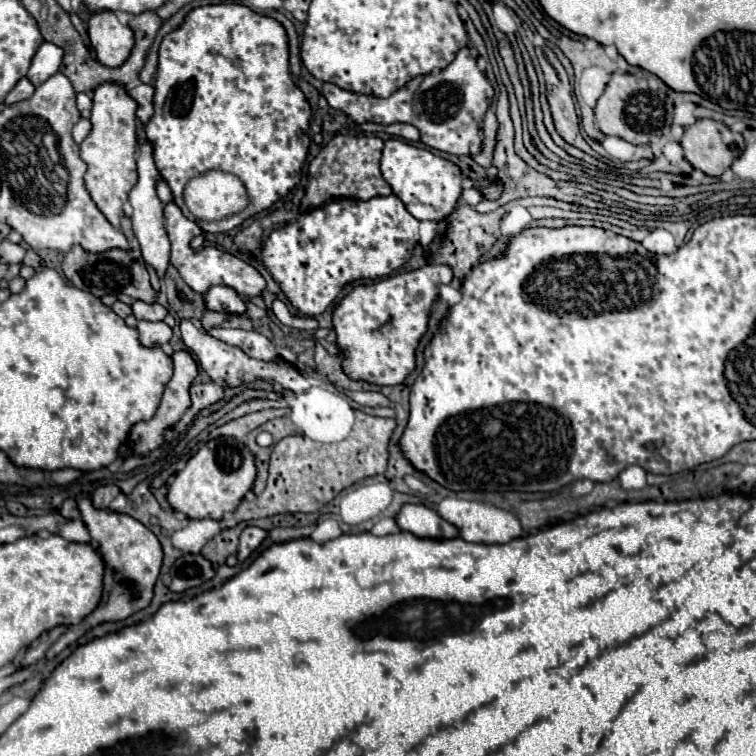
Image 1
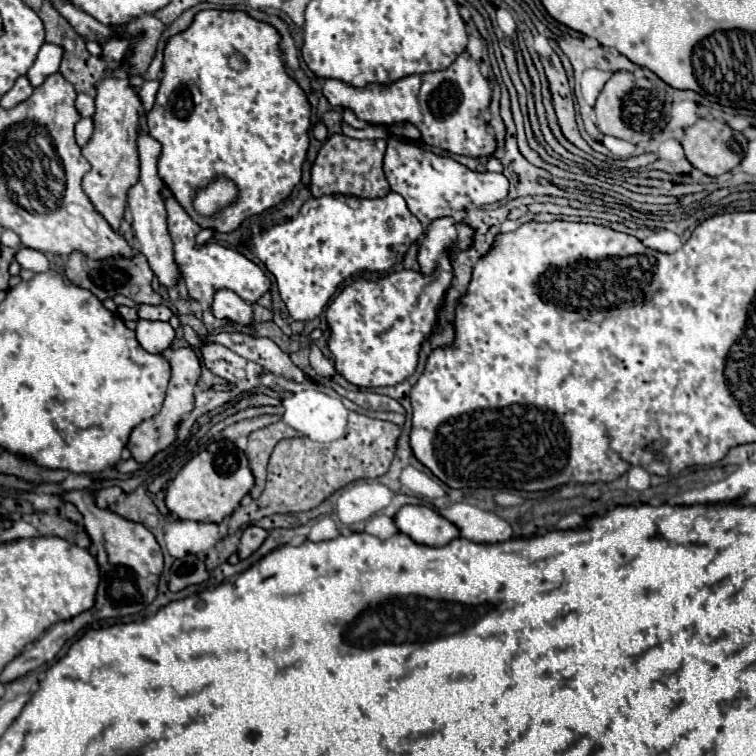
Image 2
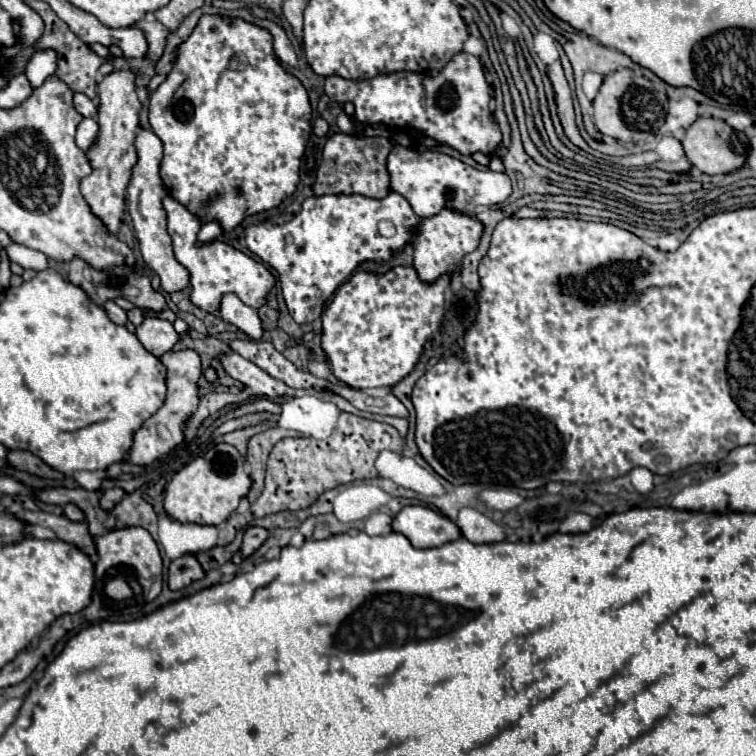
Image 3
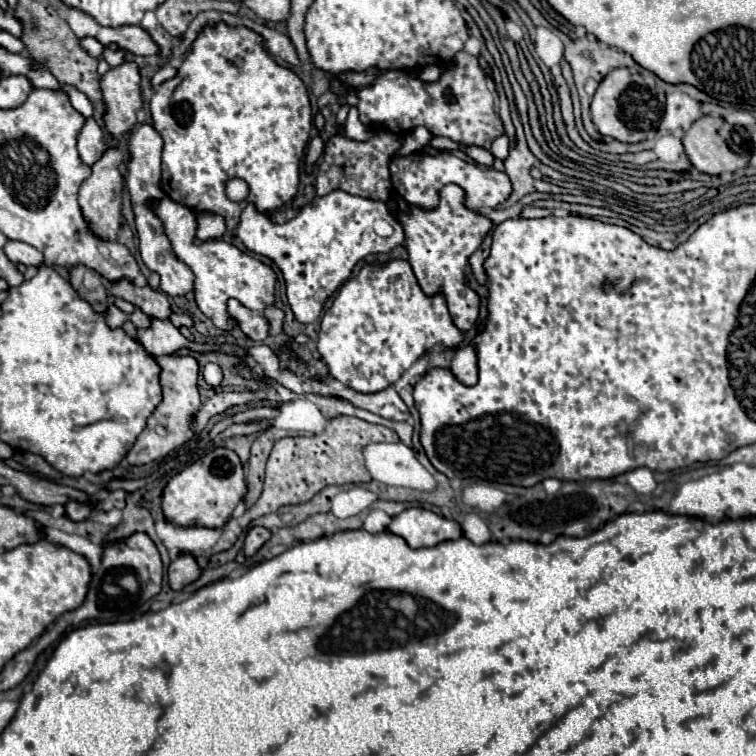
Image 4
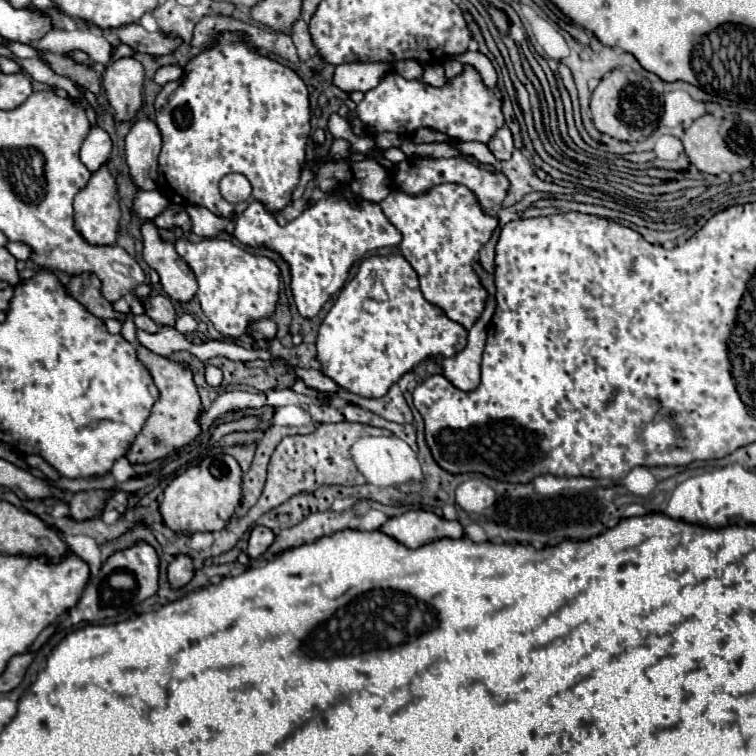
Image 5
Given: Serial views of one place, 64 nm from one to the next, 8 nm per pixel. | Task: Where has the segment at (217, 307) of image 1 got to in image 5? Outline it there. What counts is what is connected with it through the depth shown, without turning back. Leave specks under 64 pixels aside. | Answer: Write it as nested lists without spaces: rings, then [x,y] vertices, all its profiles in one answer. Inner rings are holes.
[[[268,318],[268,320],[258,320],[258,322],[252,324],[252,328],[250,328],[250,336],[252,336],[256,342],[266,342],[266,340],[276,338],[276,330],[278,330],[278,326],[276,326],[276,322],[274,322],[272,318]]]

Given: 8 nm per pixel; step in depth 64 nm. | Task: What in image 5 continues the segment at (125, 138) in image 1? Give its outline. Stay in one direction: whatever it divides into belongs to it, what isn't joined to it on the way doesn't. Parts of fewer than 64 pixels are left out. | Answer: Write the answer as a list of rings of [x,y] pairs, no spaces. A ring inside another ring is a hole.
[[[118,58],[106,66],[102,84],[116,120],[134,120],[142,104],[144,68],[136,58]],[[102,166],[98,172],[94,172],[88,186],[80,190],[74,198],[74,228],[88,244],[110,246],[116,244],[118,220],[120,220],[120,206],[116,200],[116,180],[108,172],[108,166]]]

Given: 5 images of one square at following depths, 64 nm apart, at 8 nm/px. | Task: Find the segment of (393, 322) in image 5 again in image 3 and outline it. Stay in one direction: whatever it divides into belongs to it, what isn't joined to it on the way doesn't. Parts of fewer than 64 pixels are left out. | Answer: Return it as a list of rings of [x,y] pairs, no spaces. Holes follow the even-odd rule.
[[[394,266],[384,274],[356,272],[348,282],[344,282],[334,294],[330,306],[322,314],[322,338],[320,346],[328,358],[332,374],[358,390],[394,386],[416,366],[424,344],[440,332],[446,304],[446,288],[450,286],[448,276],[440,276],[436,282],[426,284],[414,274],[412,266]]]

